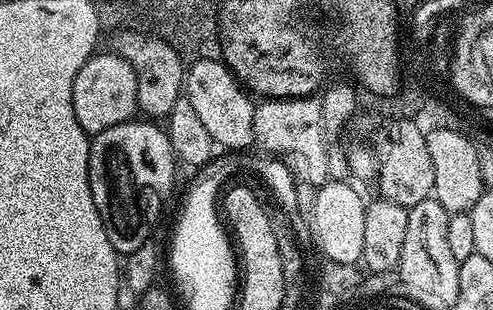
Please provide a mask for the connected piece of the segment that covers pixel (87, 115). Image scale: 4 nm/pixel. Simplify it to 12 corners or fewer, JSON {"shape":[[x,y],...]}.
{"shape":[[96,52],[73,79],[73,115],[88,135],[130,120],[136,72]]}

